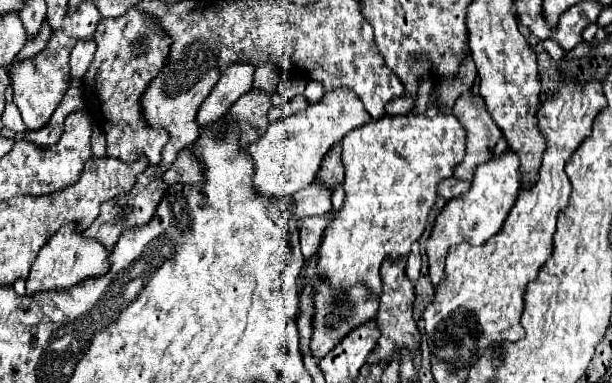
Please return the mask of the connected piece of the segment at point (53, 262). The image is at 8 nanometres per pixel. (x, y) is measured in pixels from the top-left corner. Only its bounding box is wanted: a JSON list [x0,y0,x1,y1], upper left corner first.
[27,225,109,293]

